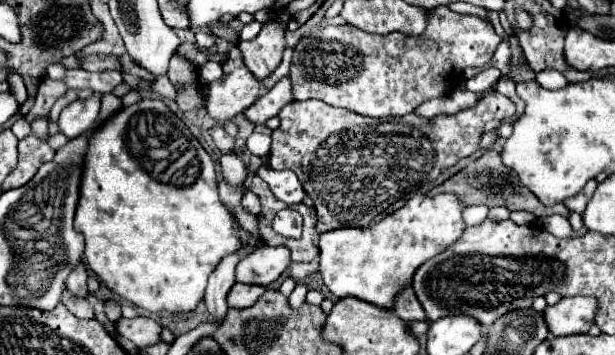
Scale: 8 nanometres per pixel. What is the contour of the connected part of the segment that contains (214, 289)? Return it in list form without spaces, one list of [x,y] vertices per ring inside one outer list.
[[[235,251],[233,255],[227,255],[221,261],[221,265],[215,267],[213,275],[209,275],[209,285],[205,289],[205,303],[209,313],[215,319],[223,319],[229,309],[225,303],[225,297],[235,283],[235,265],[239,263],[239,259],[241,259],[239,251]]]

